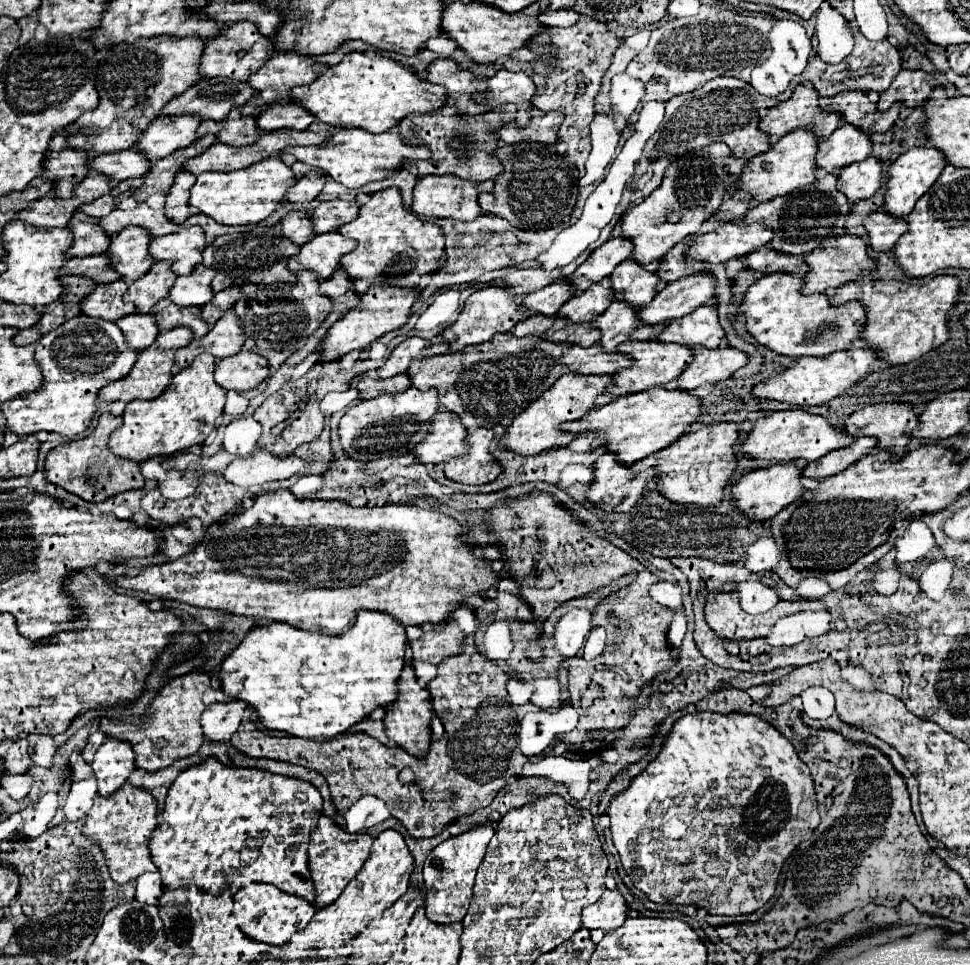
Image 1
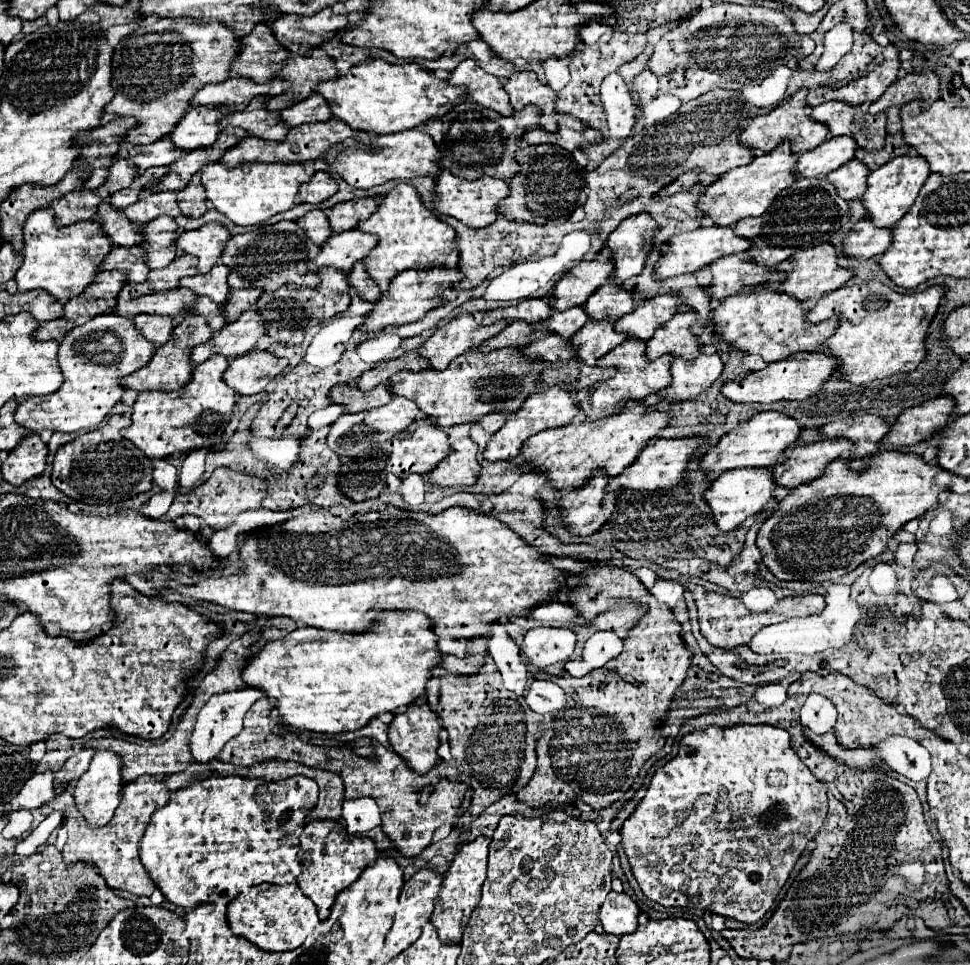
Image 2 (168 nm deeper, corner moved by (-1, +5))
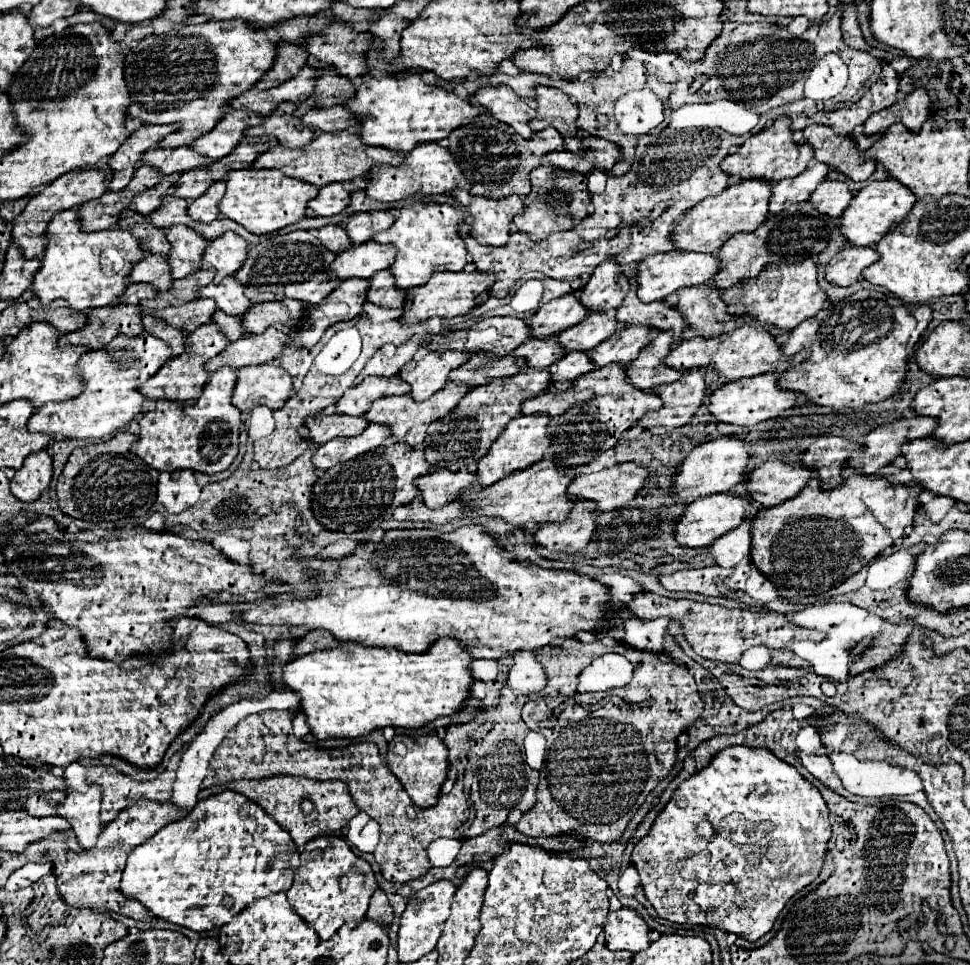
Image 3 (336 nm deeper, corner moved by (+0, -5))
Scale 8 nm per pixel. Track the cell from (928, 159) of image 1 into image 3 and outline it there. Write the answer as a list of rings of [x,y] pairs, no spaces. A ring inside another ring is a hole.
[[[894,179],[872,181],[870,185],[866,185],[864,189],[860,189],[854,195],[850,207],[846,209],[846,213],[842,213],[842,235],[858,247],[860,245],[876,247],[876,243],[884,235],[888,235],[894,227],[898,227],[904,221],[904,217],[910,213],[914,203],[916,203],[916,195],[906,185],[902,185]]]

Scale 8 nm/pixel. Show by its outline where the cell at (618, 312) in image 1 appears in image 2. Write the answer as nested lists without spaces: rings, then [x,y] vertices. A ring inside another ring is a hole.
[[[587,321],[571,337],[571,345],[577,349],[577,359],[587,365],[595,365],[597,359],[601,359],[605,353],[609,353],[623,341],[625,335],[615,333],[611,321],[601,321],[601,323]]]

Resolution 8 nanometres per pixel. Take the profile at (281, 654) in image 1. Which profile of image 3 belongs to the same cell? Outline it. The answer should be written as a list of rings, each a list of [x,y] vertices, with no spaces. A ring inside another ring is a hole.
[[[442,637],[430,645],[424,653],[404,653],[396,649],[364,647],[358,643],[342,643],[332,649],[312,651],[296,657],[282,667],[282,683],[290,691],[300,695],[300,713],[306,715],[310,733],[316,739],[338,739],[338,737],[362,737],[382,727],[408,727],[416,729],[440,715],[452,715],[464,707],[468,687],[474,681],[468,671],[472,657],[464,653],[462,643],[450,637]]]

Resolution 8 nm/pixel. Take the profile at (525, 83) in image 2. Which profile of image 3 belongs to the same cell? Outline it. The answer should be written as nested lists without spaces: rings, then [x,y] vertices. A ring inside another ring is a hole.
[[[538,85],[534,89],[536,97],[536,117],[530,121],[532,131],[540,131],[546,127],[554,127],[560,133],[570,133],[578,135],[576,127],[576,117],[578,117],[578,107],[564,95],[560,89]]]

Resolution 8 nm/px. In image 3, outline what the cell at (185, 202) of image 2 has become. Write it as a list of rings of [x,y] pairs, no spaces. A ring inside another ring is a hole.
[[[214,181],[204,195],[200,195],[188,205],[188,215],[194,221],[202,221],[202,223],[214,221],[218,217],[218,201],[222,199],[224,189],[226,187],[222,185],[222,181]]]

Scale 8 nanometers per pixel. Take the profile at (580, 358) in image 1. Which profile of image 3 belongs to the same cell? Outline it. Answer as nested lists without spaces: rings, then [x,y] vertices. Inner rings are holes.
[[[568,389],[568,391],[564,391],[564,393],[546,391],[544,395],[538,395],[538,397],[534,397],[532,401],[524,401],[522,413],[524,413],[524,415],[532,415],[532,413],[562,415],[562,413],[566,413],[572,405],[590,401],[592,397],[594,397],[592,391],[576,391],[576,389]]]

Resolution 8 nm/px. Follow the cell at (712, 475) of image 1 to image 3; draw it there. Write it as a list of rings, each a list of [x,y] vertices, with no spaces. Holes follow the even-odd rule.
[[[622,463],[598,473],[576,475],[568,487],[568,495],[596,501],[598,511],[612,511],[630,503],[644,489],[648,477],[650,471],[644,465]]]

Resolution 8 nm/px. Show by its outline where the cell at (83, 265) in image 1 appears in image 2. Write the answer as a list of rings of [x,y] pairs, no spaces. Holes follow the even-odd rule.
[[[139,245],[135,247],[115,247],[107,259],[101,263],[101,269],[105,271],[123,271],[131,283],[143,283],[149,277],[147,259],[143,259],[143,249]]]

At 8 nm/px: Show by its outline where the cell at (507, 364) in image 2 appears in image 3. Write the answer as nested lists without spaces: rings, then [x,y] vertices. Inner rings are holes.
[[[448,381],[448,385],[444,385],[444,389],[440,389],[438,393],[434,393],[428,401],[414,401],[408,395],[390,395],[390,397],[382,397],[378,401],[372,403],[370,411],[366,413],[370,423],[382,423],[382,425],[390,425],[392,433],[396,437],[396,441],[406,441],[408,445],[416,447],[418,443],[422,443],[428,437],[428,425],[432,421],[438,421],[442,417],[446,417],[448,413],[452,413],[456,409],[456,405],[460,403],[460,399],[470,391],[470,387]]]

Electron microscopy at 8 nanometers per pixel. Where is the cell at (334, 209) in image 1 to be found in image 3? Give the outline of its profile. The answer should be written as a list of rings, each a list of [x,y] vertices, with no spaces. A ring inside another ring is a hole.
[[[362,211],[352,213],[344,225],[344,231],[352,239],[352,245],[366,243],[374,237],[374,233],[388,229],[394,223],[394,215],[390,211]]]

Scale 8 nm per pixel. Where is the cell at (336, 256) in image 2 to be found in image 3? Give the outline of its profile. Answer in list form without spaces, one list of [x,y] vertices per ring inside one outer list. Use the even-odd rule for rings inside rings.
[[[366,241],[362,245],[352,245],[348,251],[338,253],[328,273],[334,279],[348,279],[348,277],[370,279],[376,271],[388,269],[394,257],[396,257],[396,249],[392,245]]]

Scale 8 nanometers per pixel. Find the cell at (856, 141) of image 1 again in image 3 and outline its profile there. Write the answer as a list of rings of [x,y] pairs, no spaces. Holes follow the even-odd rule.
[[[816,161],[812,167],[808,167],[800,175],[774,183],[772,199],[770,199],[770,213],[778,213],[778,211],[786,209],[786,201],[788,203],[806,201],[812,195],[812,191],[818,187],[818,183],[822,183],[826,179],[828,171],[830,171],[830,167],[826,163]]]

